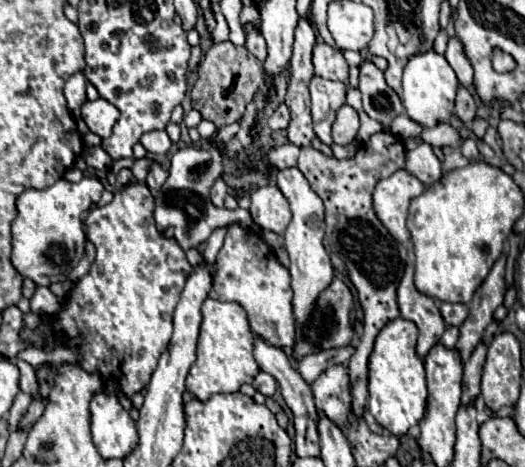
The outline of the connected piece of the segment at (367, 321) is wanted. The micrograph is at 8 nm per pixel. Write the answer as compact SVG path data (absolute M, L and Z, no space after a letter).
M388 131L372 135L368 143L364 143L352 159L340 161L334 157L326 157L324 153L312 147L302 147L298 155L298 169L304 173L310 187L318 193L326 207L324 247L328 249L328 253L338 255L342 263L346 263L348 277L356 287L360 305L364 309L364 335L348 361L352 415L356 419L364 415L366 407L366 363L374 347L374 339L388 321L400 315L396 303L396 289L398 281L404 275L408 259L406 249L386 231L386 227L376 217L372 209L372 191L380 179L390 177L392 173L404 167L404 155L406 149L402 141Z

